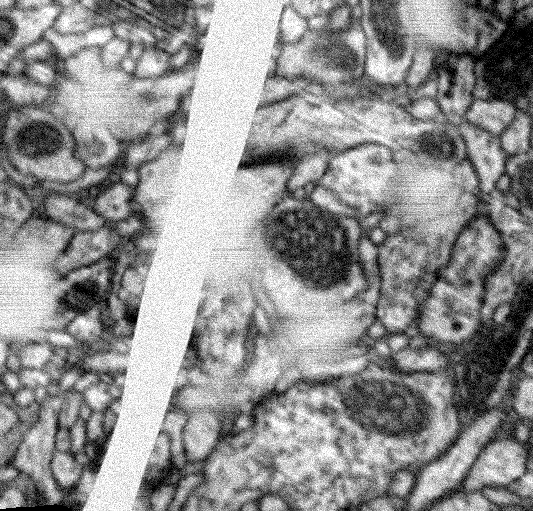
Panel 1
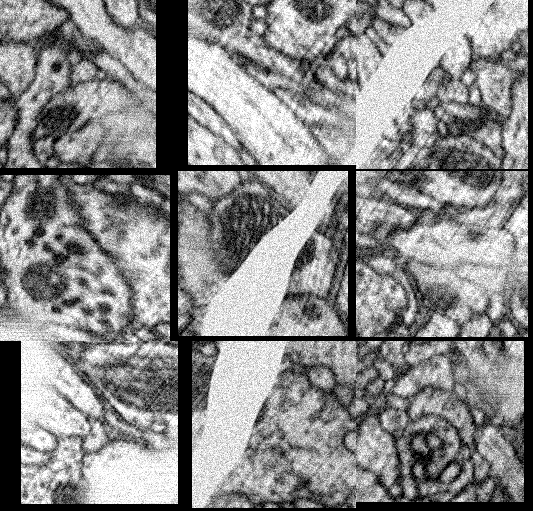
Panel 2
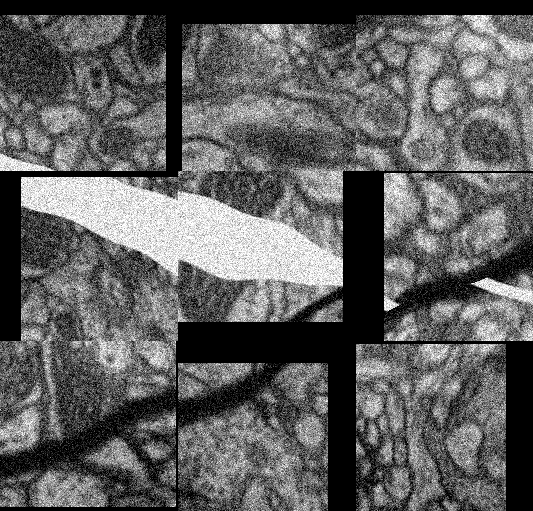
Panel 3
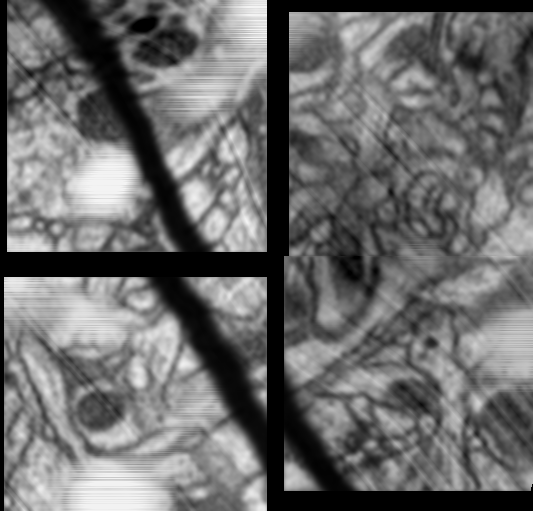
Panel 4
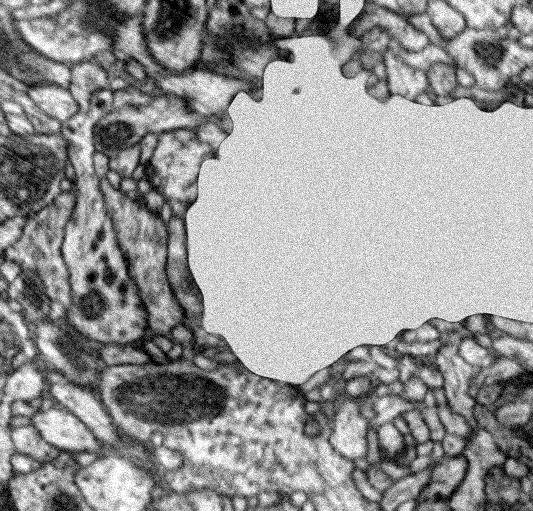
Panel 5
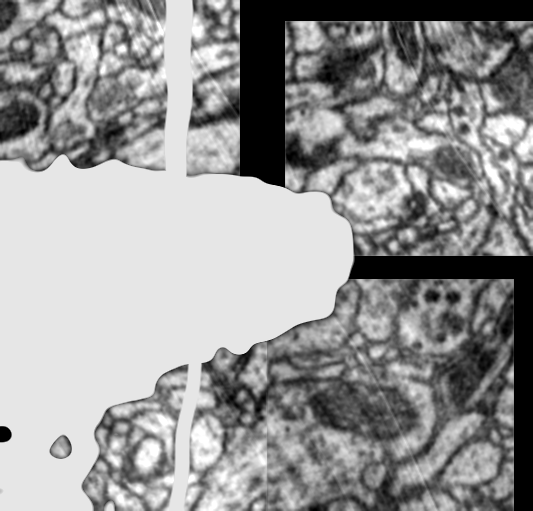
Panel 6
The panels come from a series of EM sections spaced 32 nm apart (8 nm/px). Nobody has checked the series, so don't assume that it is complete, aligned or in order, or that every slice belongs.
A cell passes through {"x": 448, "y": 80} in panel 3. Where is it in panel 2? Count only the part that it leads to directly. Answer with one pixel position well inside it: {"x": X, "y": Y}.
{"x": 424, "y": 135}

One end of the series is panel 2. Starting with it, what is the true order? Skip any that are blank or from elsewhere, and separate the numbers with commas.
2, 4, 5, 6, 1, 3

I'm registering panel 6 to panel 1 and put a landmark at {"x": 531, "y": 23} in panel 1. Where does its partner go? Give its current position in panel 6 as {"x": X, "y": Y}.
{"x": 532, "y": 43}

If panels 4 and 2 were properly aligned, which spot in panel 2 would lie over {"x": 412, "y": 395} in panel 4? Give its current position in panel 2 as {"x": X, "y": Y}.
{"x": 62, "y": 118}

